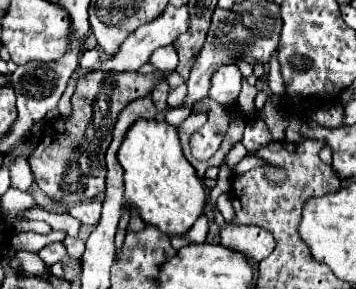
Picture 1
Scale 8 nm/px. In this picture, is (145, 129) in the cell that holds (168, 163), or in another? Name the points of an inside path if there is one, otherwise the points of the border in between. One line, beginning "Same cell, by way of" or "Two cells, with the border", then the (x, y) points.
Same cell, by way of (163, 151)

